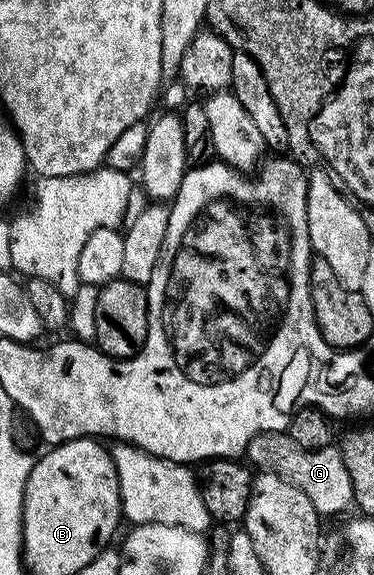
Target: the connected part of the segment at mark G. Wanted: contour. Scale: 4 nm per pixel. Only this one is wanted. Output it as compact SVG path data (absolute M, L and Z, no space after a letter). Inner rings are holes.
M287 432L260 433L250 439L246 457L257 470L273 473L294 483L294 487L303 491L306 499L310 499L310 503L314 503L314 507L322 515L340 513L347 505L353 504L354 483L350 483L350 471L346 471L346 463L339 448L307 449L302 447L302 443L294 443L294 439L290 439Z

